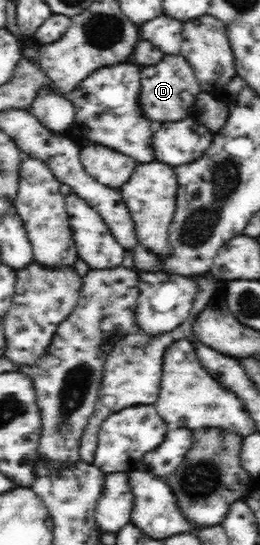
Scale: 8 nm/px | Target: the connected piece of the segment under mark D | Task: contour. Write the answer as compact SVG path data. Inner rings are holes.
M166 56L158 67L143 66L140 70L141 91L139 107L143 109L143 116L152 121L180 121L194 114L198 104L198 95L202 92L195 72L184 56Z

